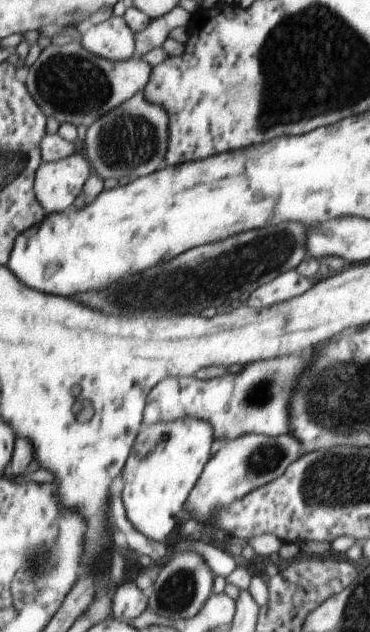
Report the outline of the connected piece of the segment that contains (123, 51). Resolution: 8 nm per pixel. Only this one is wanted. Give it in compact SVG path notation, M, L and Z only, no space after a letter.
M124 16L111 17L101 24L93 25L84 36L83 44L96 55L123 62L134 58L136 31Z

